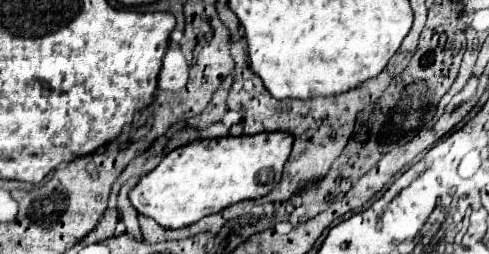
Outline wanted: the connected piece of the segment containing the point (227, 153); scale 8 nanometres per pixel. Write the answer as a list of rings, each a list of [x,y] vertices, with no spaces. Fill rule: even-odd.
[[[285,131],[197,139],[167,153],[153,171],[139,179],[129,199],[141,215],[155,219],[161,227],[181,229],[239,201],[265,197],[279,185],[291,147],[293,135]]]

